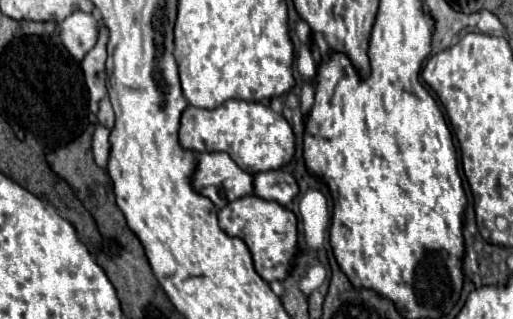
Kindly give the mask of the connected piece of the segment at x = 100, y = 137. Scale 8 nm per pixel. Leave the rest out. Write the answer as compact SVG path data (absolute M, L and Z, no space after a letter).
M99 125L95 135L93 135L93 155L95 155L95 161L99 167L107 167L107 161L109 161L109 153L111 153L111 143L109 143L109 129Z

